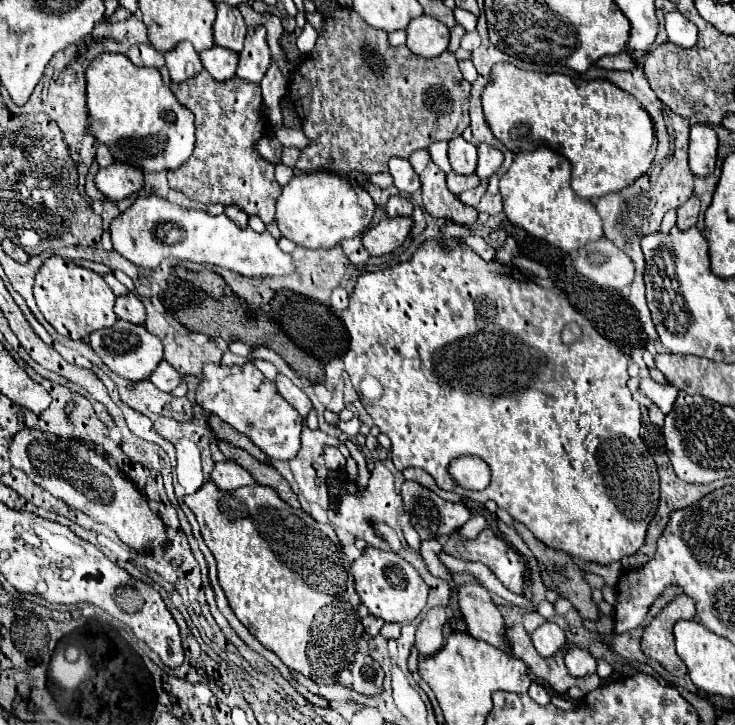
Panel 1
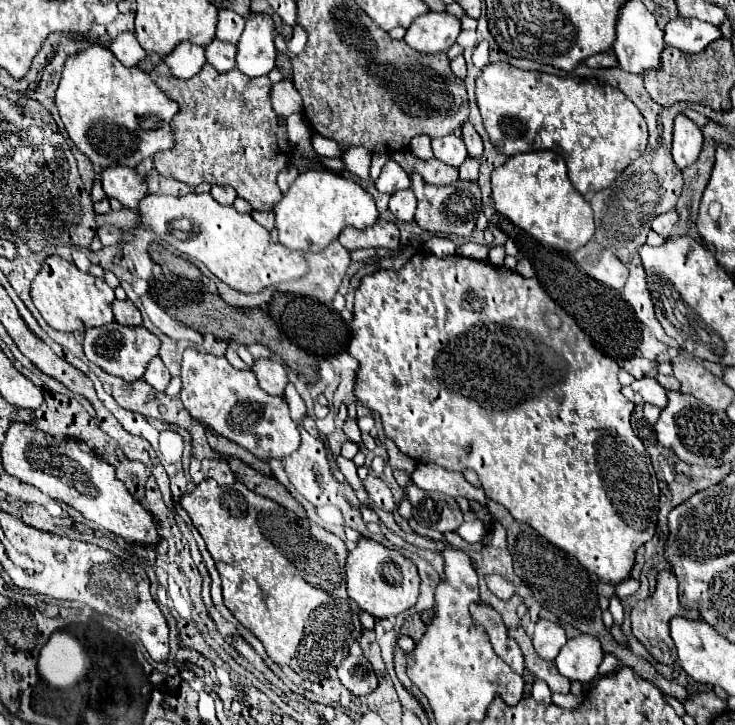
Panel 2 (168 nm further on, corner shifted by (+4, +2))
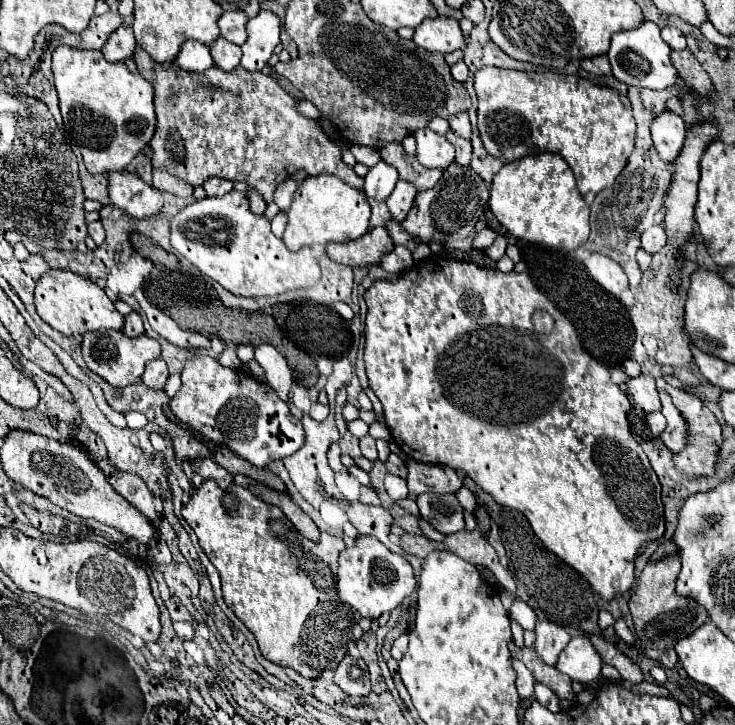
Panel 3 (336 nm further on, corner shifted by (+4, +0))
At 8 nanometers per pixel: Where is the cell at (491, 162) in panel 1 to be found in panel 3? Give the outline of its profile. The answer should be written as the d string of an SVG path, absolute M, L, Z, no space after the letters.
M464 111L464 115L452 115L452 119L448 119L448 125L460 137L470 139L470 121L468 121L468 113L466 111Z

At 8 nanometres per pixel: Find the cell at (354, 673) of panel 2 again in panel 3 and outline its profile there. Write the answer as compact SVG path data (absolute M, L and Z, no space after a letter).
M346 655L334 669L334 683L348 695L368 695L370 673L364 659Z

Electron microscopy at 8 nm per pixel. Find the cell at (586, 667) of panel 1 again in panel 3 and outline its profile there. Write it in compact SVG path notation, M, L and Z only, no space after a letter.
M572 637L560 653L556 669L578 683L592 683L600 677L602 659L588 637Z

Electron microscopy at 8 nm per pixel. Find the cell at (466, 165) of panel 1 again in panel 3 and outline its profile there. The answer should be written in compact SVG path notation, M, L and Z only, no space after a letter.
M420 129L416 131L416 159L424 165L424 167L448 167L454 161L454 147L452 143L444 137L434 133L432 129Z

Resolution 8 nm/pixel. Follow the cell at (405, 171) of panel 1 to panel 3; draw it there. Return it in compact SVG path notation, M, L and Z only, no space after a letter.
M376 163L366 175L364 175L364 193L370 199L386 201L386 197L392 193L394 185L398 181L398 171L386 163Z

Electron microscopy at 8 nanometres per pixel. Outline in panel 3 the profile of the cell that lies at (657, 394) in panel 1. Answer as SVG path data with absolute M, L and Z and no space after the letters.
M640 373L636 379L628 381L628 395L644 409L644 411L660 411L660 399L654 385L654 377L648 373Z

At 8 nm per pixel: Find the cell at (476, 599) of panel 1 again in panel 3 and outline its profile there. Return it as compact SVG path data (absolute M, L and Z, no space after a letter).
M512 661L516 673L518 673L518 679L516 679L516 689L518 689L518 697L520 699L530 699L534 695L534 677L532 673L526 669L526 665L522 661Z

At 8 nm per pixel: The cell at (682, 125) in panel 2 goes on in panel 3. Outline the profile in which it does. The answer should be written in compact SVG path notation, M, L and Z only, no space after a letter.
M666 109L664 113L656 115L656 119L652 121L650 133L652 133L652 141L654 141L658 155L670 163L676 159L676 155L682 149L684 135L686 135L686 123L680 115Z

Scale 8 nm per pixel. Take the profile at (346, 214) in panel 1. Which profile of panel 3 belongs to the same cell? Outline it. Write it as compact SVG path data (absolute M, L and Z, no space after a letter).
M334 175L306 177L294 193L292 207L288 211L288 227L284 231L284 243L288 249L298 251L302 245L326 245L330 241L344 243L362 237L368 231L370 205L368 199Z

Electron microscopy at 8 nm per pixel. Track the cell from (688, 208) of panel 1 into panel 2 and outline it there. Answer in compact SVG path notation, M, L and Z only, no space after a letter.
M670 209L670 211L658 215L658 217L652 221L652 229L654 229L656 233L660 233L662 237L668 237L670 231L672 231L672 227L676 225L676 221L678 221L678 211L676 211L676 209Z

